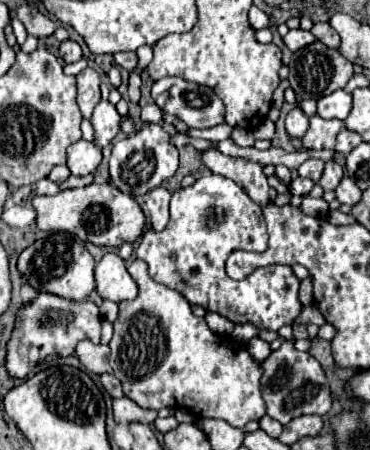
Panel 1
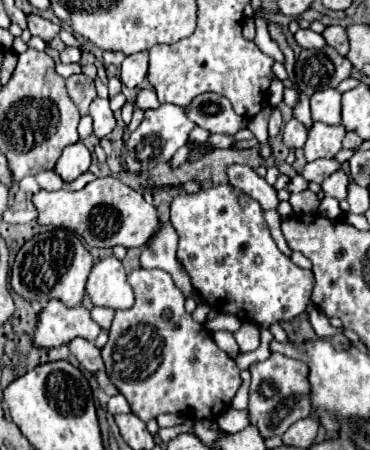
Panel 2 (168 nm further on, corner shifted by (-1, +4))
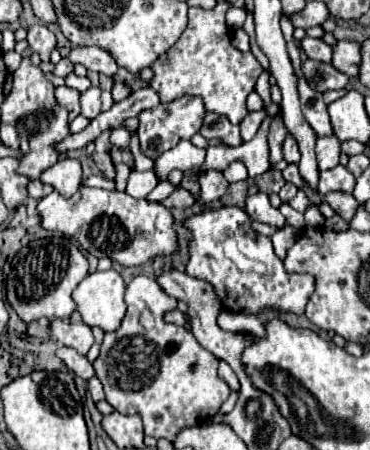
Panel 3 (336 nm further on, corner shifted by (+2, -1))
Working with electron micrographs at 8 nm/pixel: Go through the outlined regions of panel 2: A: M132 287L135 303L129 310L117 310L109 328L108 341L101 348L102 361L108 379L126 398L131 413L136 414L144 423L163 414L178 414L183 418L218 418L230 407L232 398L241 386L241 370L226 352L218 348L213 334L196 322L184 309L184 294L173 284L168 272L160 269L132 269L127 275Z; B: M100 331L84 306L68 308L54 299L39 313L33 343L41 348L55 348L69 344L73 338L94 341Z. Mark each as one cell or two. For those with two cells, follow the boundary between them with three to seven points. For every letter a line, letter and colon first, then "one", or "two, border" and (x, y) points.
A: one
B: one

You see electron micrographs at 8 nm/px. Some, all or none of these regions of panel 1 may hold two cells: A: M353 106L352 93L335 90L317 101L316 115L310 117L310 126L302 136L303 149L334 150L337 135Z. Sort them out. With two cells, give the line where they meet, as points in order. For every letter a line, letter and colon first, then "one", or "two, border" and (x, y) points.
A: two, border (316, 115), (321, 115), (327, 119), (337, 118), (343, 121)

